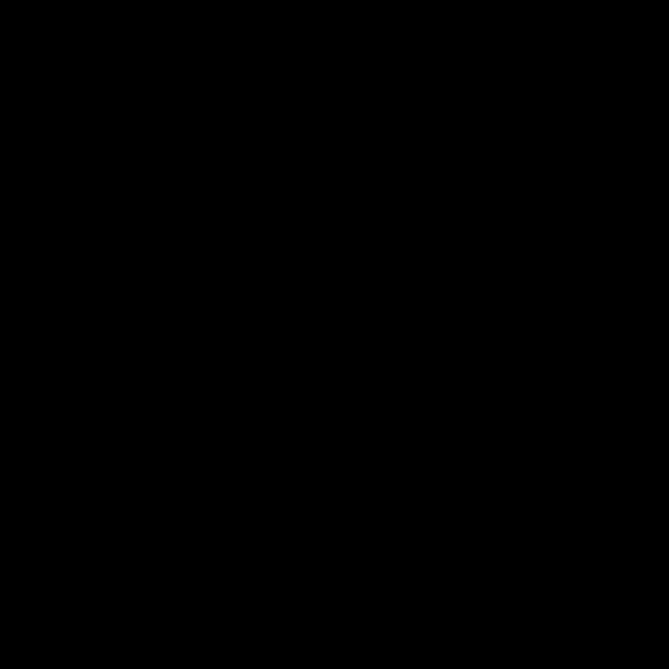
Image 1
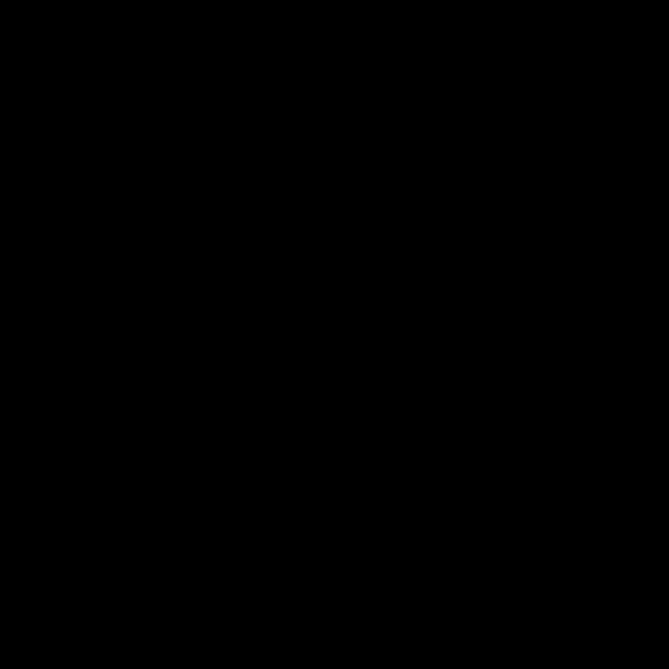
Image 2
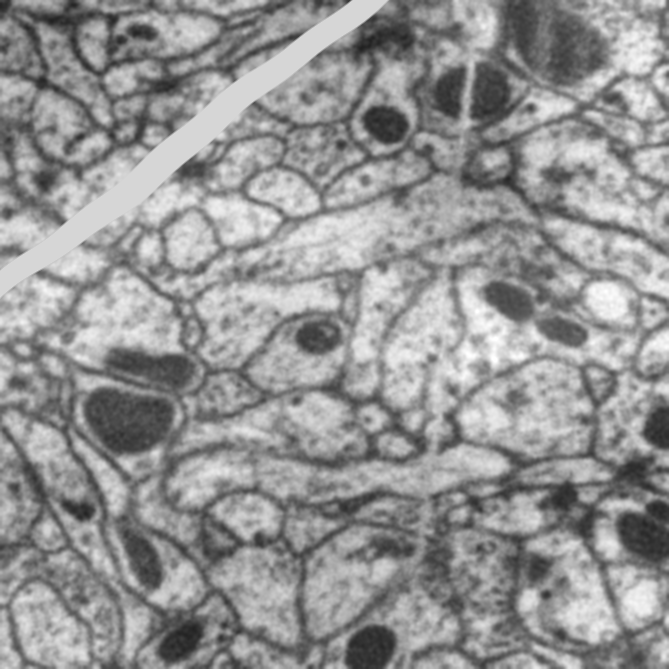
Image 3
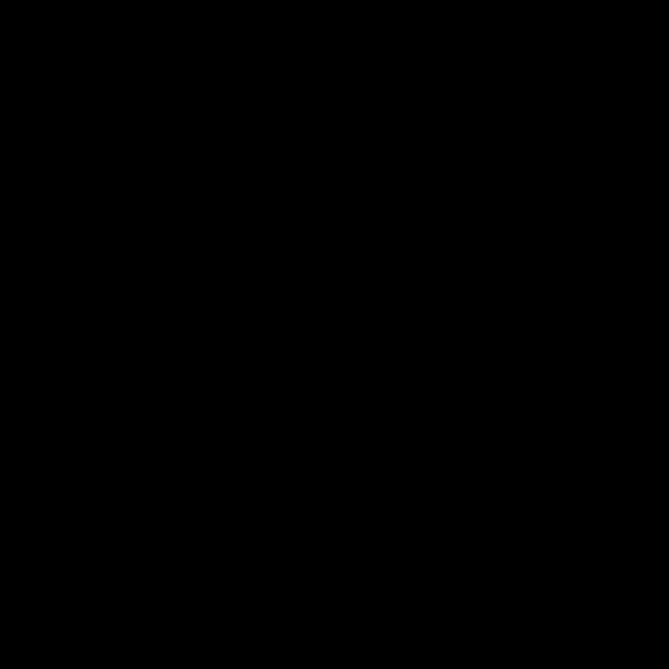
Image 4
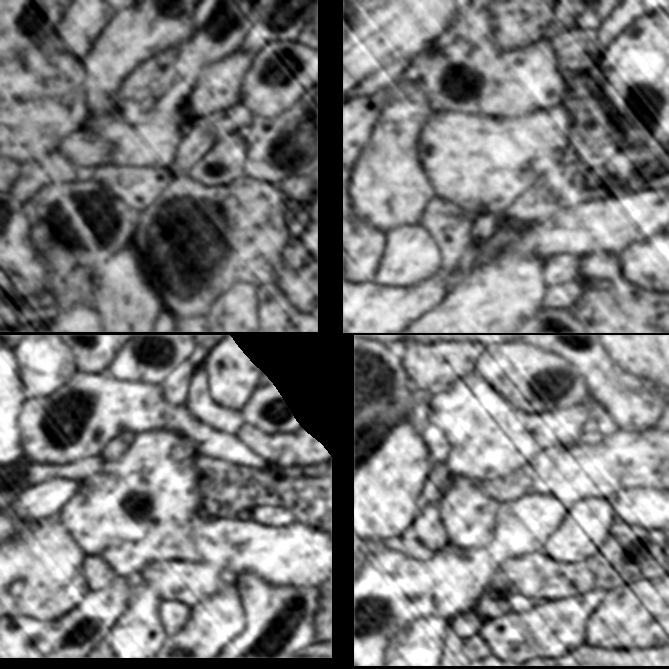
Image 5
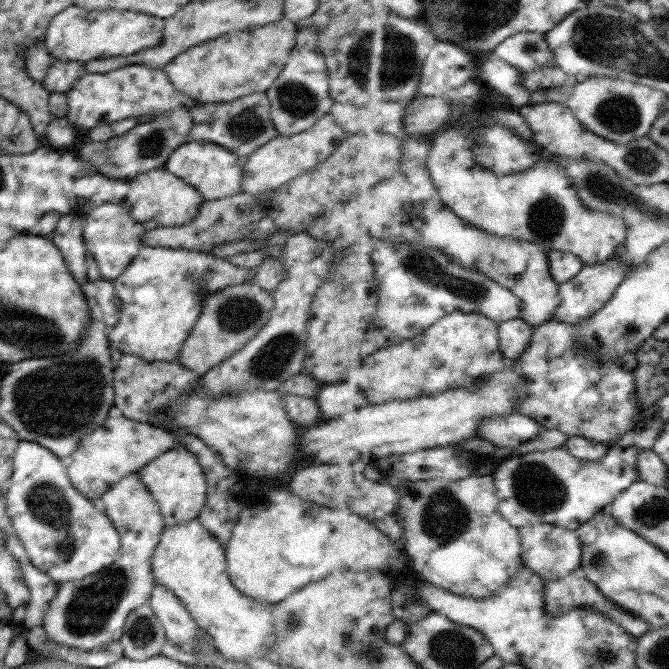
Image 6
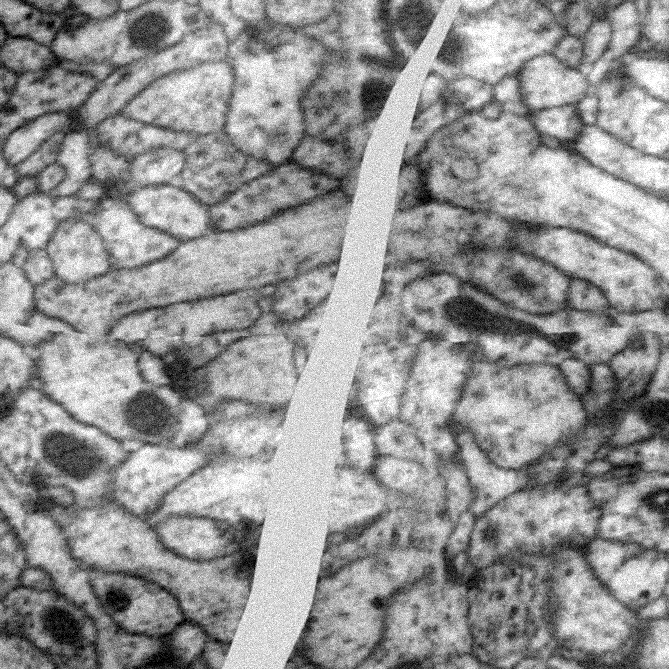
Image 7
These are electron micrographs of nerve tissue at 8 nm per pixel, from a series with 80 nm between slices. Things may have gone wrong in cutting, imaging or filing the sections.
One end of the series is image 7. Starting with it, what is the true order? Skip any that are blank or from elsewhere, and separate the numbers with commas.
7, 3, 5, 6

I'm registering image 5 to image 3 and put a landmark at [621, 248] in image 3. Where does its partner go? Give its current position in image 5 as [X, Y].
[155, 25]

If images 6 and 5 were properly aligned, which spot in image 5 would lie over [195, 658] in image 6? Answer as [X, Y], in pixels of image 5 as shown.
[355, 91]

